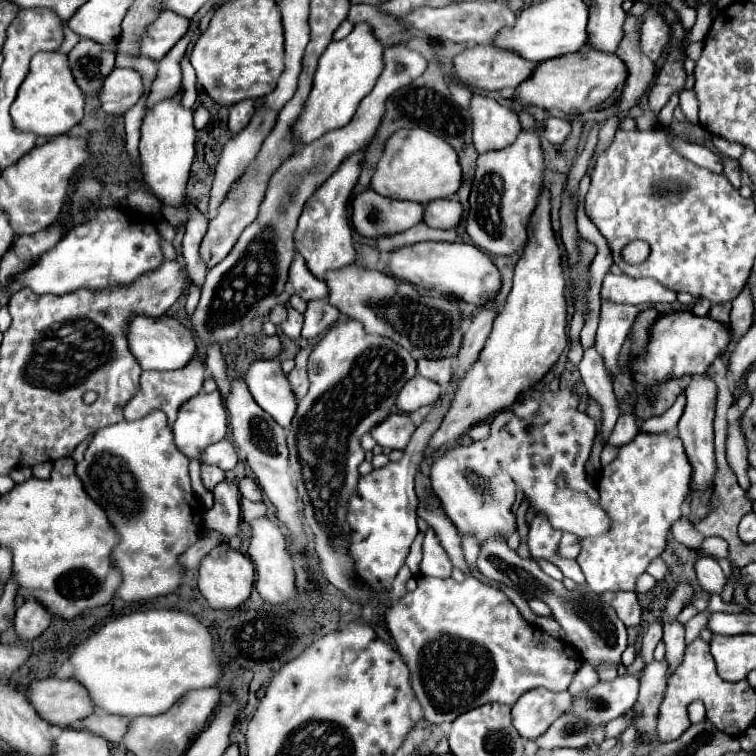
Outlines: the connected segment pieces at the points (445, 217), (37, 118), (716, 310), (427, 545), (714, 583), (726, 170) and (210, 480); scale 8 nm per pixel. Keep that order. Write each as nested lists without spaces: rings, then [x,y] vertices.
[[[437,199],[425,205],[425,223],[437,229],[457,227],[463,219],[463,207],[455,199]]]
[[[61,51],[35,53],[31,59],[29,73],[19,87],[17,99],[11,107],[11,117],[21,131],[33,131],[41,137],[55,137],[67,133],[73,125],[83,119],[85,95],[77,89],[73,73],[69,69],[69,57]]]
[[[721,303],[721,305],[713,305],[709,311],[711,319],[719,319],[719,321],[729,321],[729,311],[731,311],[731,303]]]
[[[427,529],[425,541],[423,541],[423,561],[421,561],[421,575],[427,577],[451,577],[451,561],[445,549],[441,549],[441,543],[437,541],[437,535],[433,529]]]
[[[699,553],[695,557],[695,571],[697,571],[697,579],[699,579],[701,587],[707,593],[721,593],[723,591],[725,575],[723,575],[719,563],[715,561],[715,557]]]
[[[725,159],[723,161],[723,175],[733,183],[735,189],[741,187],[741,169],[735,159]]]
[[[201,465],[201,479],[203,479],[203,485],[211,491],[217,483],[225,479],[225,473],[213,465]]]

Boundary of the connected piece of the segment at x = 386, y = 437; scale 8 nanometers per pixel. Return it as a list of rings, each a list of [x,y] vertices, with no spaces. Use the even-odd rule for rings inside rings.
[[[393,413],[383,423],[379,423],[371,431],[371,435],[383,449],[401,449],[403,451],[415,429],[417,427],[407,413]]]

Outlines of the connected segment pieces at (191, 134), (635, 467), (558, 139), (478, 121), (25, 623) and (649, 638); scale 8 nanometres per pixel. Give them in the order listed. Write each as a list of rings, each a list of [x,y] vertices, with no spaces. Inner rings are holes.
[[[167,97],[145,111],[139,143],[143,179],[151,191],[169,207],[179,207],[183,203],[185,183],[189,179],[189,169],[195,155],[195,133],[193,111],[185,109],[175,97]]]
[[[639,433],[631,443],[619,449],[619,455],[601,469],[597,477],[597,491],[601,495],[601,507],[609,517],[609,531],[601,537],[589,537],[581,543],[581,553],[577,563],[587,577],[587,585],[595,593],[605,591],[635,591],[635,579],[647,571],[649,563],[655,557],[661,557],[667,547],[667,535],[675,521],[681,517],[681,505],[689,497],[691,491],[691,465],[685,455],[685,449],[679,437],[661,435],[647,435]]]
[[[549,117],[547,121],[545,121],[545,137],[551,141],[551,143],[555,143],[555,145],[561,145],[565,139],[567,139],[567,135],[571,133],[571,123],[569,121],[563,121],[563,119],[555,119],[555,117]]]
[[[475,93],[471,97],[469,115],[473,119],[473,145],[477,153],[503,149],[505,145],[511,145],[521,131],[515,111],[491,97]]]
[[[29,599],[25,601],[15,615],[15,631],[21,639],[25,641],[33,641],[37,639],[51,623],[51,613],[39,605],[37,601]]]
[[[655,623],[647,629],[647,633],[643,635],[643,641],[641,641],[641,659],[645,665],[649,665],[649,661],[653,659],[653,649],[655,645],[661,641],[661,623]]]

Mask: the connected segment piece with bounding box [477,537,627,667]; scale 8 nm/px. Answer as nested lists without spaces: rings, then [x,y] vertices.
[[[493,537],[481,545],[481,551],[477,557],[477,567],[485,577],[495,579],[507,587],[513,587],[527,601],[535,599],[535,597],[545,601],[551,607],[555,621],[565,629],[565,633],[567,633],[565,641],[571,647],[575,647],[589,665],[597,667],[603,661],[617,665],[621,661],[621,653],[627,647],[625,625],[617,619],[617,615],[613,613],[613,607],[605,605],[599,599],[599,595],[595,595],[593,591],[589,591],[589,593],[581,593],[579,589],[567,591],[561,581],[555,581],[549,575],[545,575],[541,571],[541,567],[537,565],[537,561],[523,559],[517,555],[517,551],[509,549],[509,545],[503,537]]]

